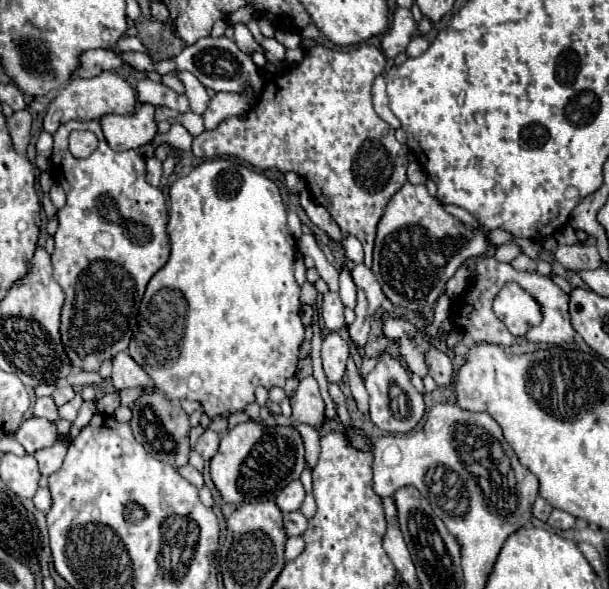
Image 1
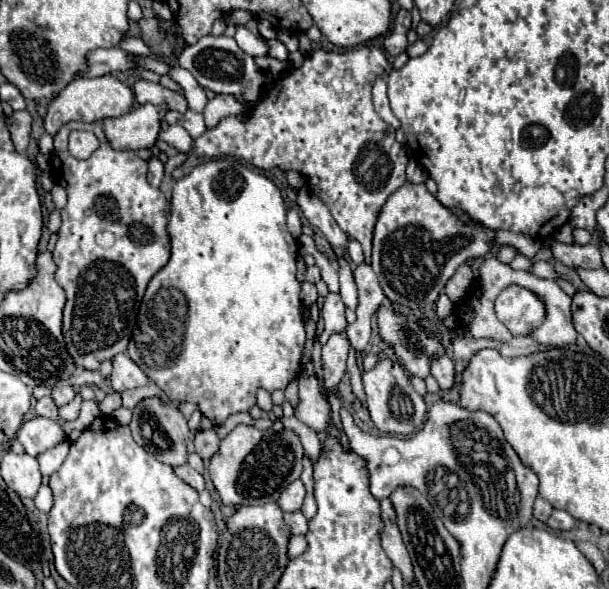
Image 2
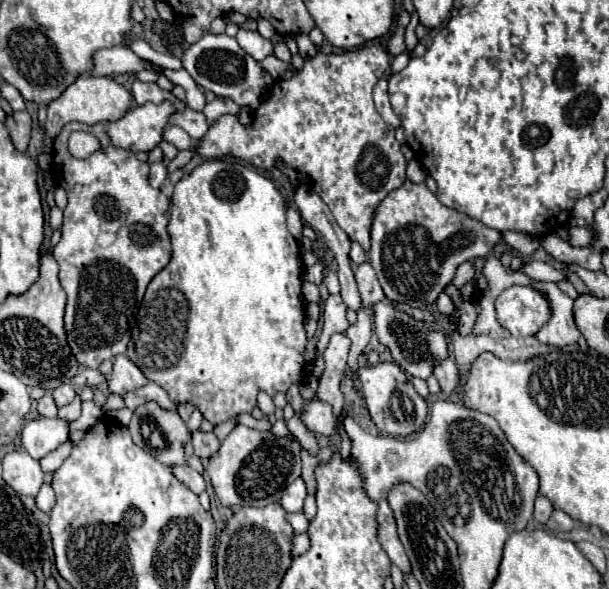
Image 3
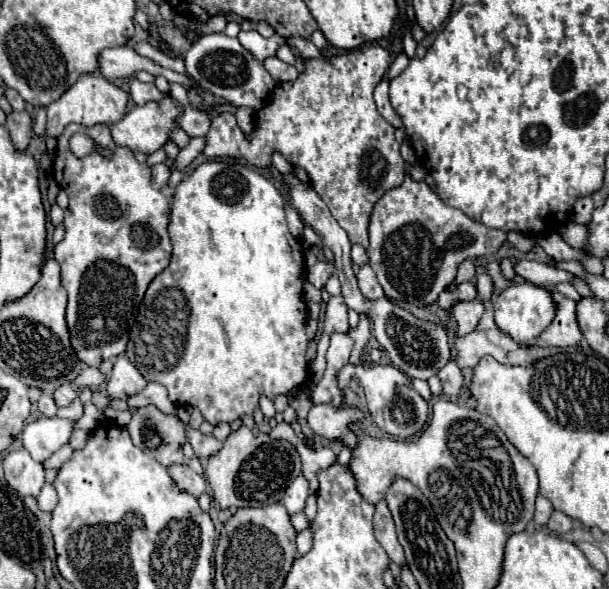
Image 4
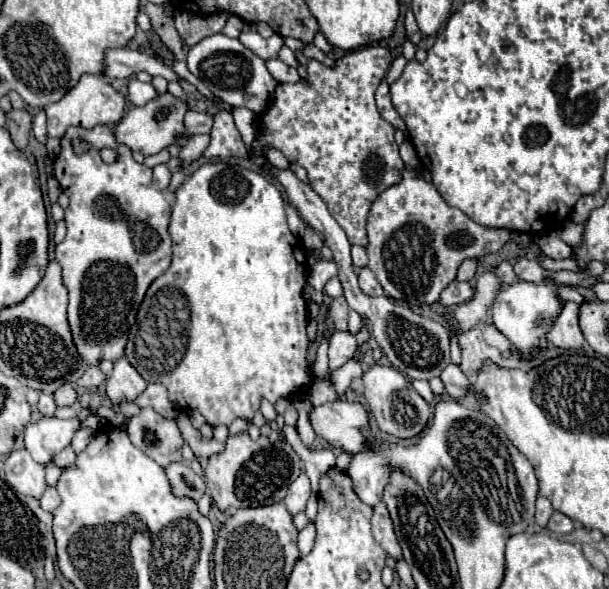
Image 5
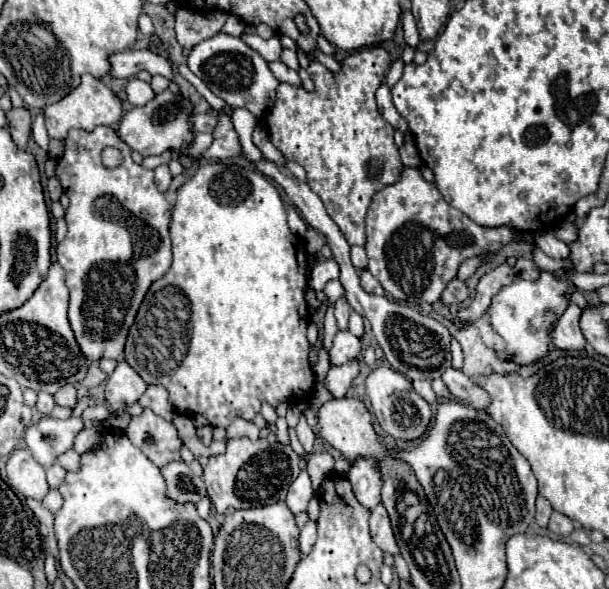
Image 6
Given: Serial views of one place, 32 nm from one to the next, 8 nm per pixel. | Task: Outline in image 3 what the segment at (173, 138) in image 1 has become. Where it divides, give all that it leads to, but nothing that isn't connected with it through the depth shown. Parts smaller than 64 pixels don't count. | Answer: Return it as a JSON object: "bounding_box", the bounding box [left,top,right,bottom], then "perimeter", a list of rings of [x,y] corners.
{"bounding_box":[164,126,192,150],"perimeter":[[[170,126],[168,132],[164,132],[164,138],[166,138],[166,142],[172,142],[178,150],[184,150],[184,148],[188,148],[192,144],[188,134],[180,126]]]}

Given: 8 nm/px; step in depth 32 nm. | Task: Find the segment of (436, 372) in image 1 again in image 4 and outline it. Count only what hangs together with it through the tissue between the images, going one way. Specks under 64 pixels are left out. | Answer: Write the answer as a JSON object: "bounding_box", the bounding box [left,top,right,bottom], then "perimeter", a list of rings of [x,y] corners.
{"bounding_box":[438,362,464,396],"perimeter":[[[448,362],[440,372],[438,372],[438,378],[442,380],[442,386],[444,386],[444,394],[448,396],[460,396],[462,390],[464,390],[464,376],[458,368],[456,362]]]}

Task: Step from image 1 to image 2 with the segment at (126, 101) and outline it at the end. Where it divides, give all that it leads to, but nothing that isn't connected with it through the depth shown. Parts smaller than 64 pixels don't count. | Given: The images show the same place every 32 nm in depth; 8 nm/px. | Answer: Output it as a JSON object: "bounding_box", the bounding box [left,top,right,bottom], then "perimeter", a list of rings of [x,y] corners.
{"bounding_box":[44,74,134,136],"perimeter":[[[106,74],[100,78],[88,78],[88,76],[78,76],[76,80],[72,80],[60,94],[58,98],[54,98],[48,106],[48,114],[44,118],[44,128],[50,136],[54,136],[62,124],[78,120],[78,122],[100,122],[106,118],[114,118],[114,116],[124,116],[126,112],[130,112],[134,104],[134,94],[128,86],[124,86],[120,80],[116,80],[114,76]]]}

